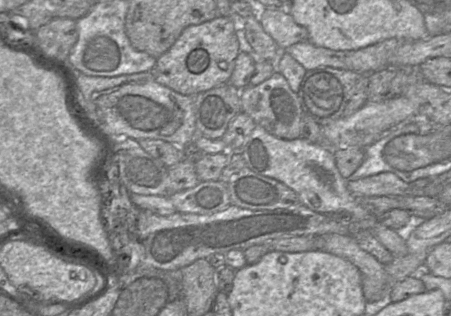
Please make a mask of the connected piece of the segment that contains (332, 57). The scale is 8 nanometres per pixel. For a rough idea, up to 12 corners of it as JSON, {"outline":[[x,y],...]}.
{"outline":[[308,41],[286,50],[305,70],[345,68],[346,51]]}

